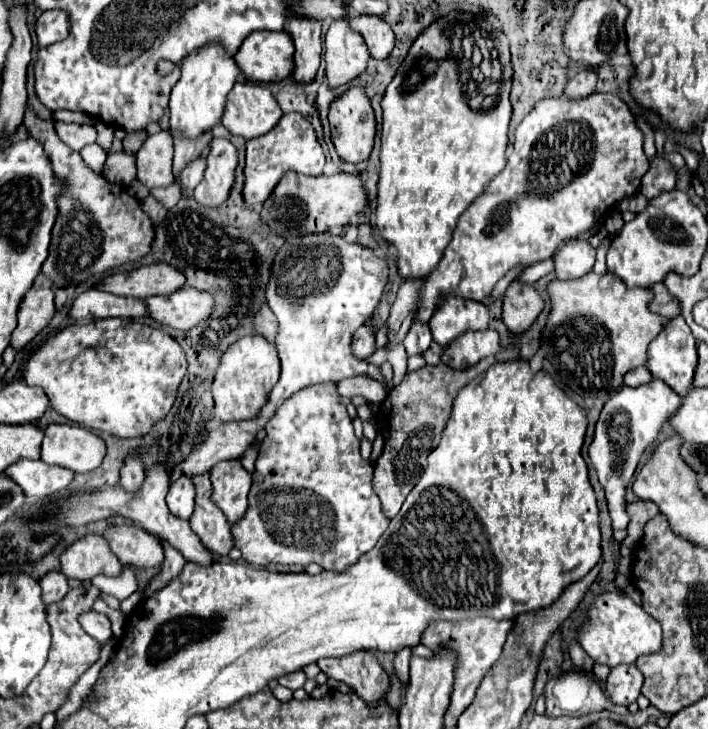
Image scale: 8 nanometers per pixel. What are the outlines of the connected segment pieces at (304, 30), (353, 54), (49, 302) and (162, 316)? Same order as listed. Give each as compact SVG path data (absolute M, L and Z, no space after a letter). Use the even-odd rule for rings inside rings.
M289 16L283 30L291 34L295 42L295 70L291 78L297 84L309 84L315 78L321 58L321 22Z
M333 20L325 34L325 78L335 90L353 82L367 68L369 52L365 40L353 32L347 20Z
M37 276L33 288L23 296L19 310L17 310L17 328L11 334L11 346L21 350L31 338L35 338L53 318L55 304L53 304L53 290L51 280L45 276Z
M179 288L169 296L151 296L145 300L147 314L169 328L191 330L213 310L213 298L195 288Z

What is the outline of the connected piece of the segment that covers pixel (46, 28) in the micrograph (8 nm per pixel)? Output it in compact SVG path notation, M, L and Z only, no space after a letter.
M63 10L43 12L35 24L39 46L51 46L69 36L69 16Z

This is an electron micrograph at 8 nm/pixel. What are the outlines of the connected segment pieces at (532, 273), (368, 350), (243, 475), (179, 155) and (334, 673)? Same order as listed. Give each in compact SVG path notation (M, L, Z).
M553 256L547 258L547 260L541 260L541 262L531 264L531 266L519 276L519 280L521 280L521 282L529 282L529 284L533 284L533 282L537 282L539 278L547 276L549 272L553 272Z
M365 324L355 332L353 352L359 358L369 358L375 352L375 328L371 324Z
M239 460L217 462L209 474L213 482L213 502L223 510L229 524L235 524L247 510L251 474Z
M205 132L205 136L197 136L197 140L185 140L185 136L173 136L173 146L175 146L173 172L181 172L187 162L195 160L205 150L211 138L213 138L211 132Z
M361 650L341 658L325 658L317 662L319 668L333 680L345 682L365 704L375 706L385 700L391 682L375 652Z

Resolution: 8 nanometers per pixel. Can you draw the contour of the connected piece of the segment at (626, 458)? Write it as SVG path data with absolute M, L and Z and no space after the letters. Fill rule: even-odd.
M653 378L649 384L631 388L623 386L601 410L593 444L589 446L589 458L597 470L597 478L601 488L605 490L607 510L615 530L623 530L629 524L625 490L633 480L635 468L643 456L643 452L657 440L663 424L671 420L673 412L681 406L679 394L675 394L663 380Z

